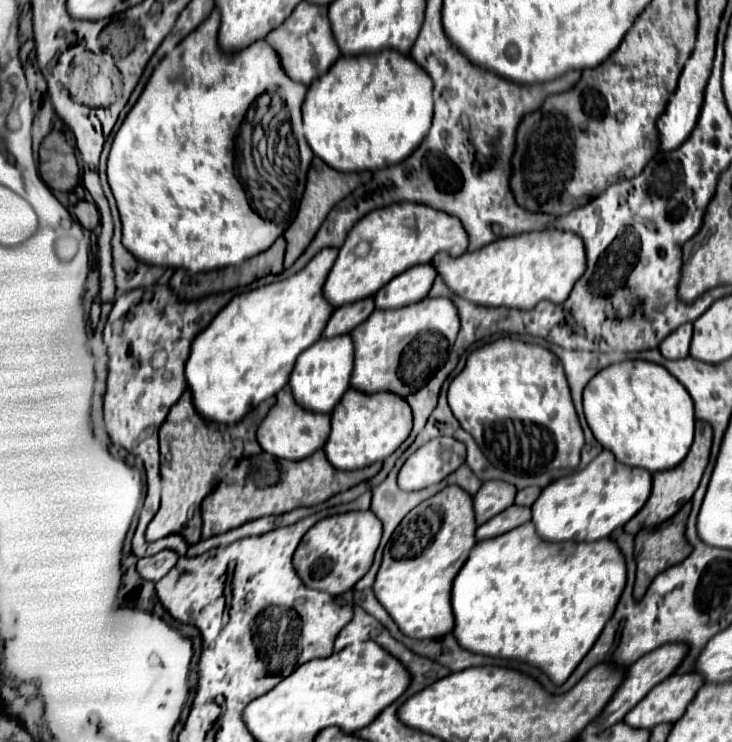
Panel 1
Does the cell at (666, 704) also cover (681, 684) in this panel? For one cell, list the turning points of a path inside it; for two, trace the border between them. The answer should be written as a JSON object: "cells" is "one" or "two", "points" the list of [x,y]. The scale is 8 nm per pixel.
{"cells":"one","points":[[666,692]]}

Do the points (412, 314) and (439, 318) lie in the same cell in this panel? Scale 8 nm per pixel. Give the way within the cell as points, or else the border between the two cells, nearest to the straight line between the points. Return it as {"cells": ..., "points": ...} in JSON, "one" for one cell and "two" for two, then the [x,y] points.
{"cells":"one","points":[[420,321],[433,316]]}

